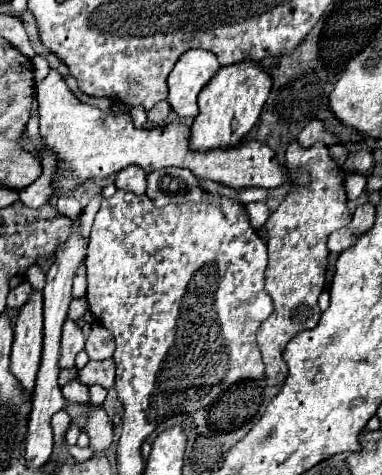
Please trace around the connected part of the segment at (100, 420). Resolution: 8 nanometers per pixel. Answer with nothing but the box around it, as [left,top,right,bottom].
[87,407,113,453]

